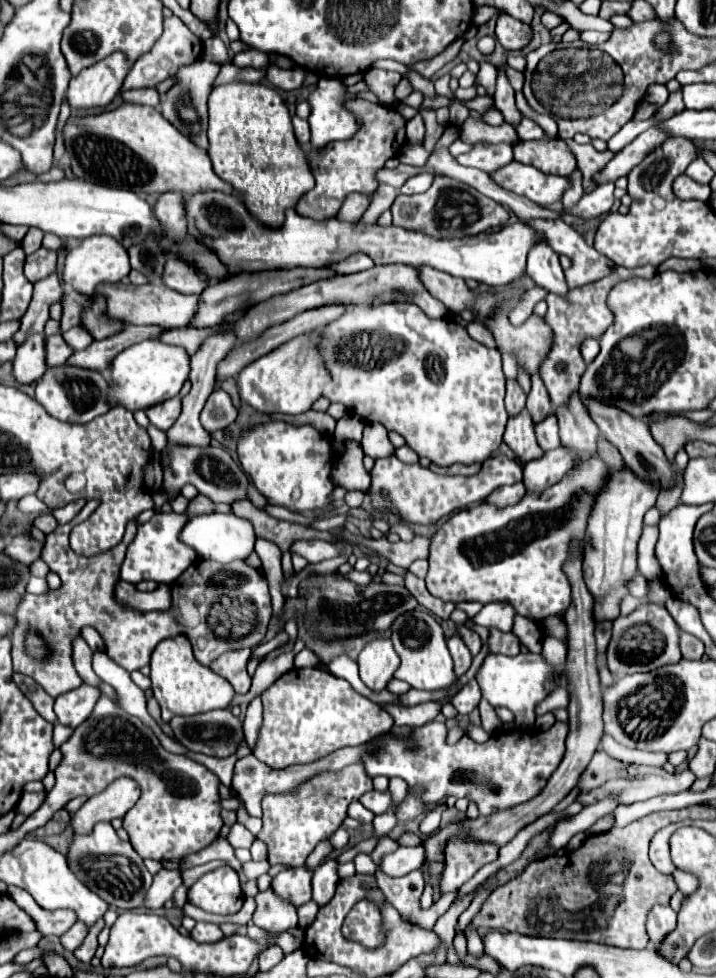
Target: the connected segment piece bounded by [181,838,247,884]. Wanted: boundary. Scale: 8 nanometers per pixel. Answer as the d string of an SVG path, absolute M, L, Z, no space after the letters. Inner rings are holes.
M219 838L215 840L211 846L203 848L201 852L195 852L193 856L181 860L181 868L191 868L191 866L197 866L197 864L205 864L205 862L211 862L211 860L223 860L225 864L229 864L237 874L239 874L239 880L241 884L247 882L247 876L243 872L243 862L235 856L233 852L233 846L225 840L225 838Z

